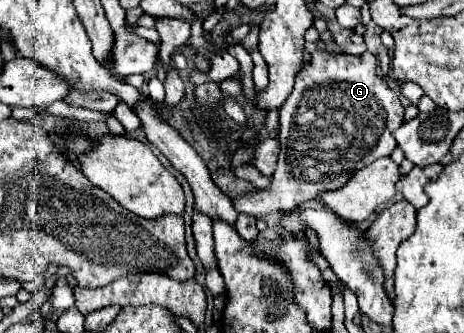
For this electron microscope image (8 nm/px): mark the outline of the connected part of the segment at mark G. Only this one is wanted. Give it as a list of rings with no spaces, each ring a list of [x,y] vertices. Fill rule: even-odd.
[[[322,51],[312,53],[312,63],[300,71],[290,99],[286,99],[284,107],[280,109],[280,157],[272,185],[234,197],[232,203],[238,213],[258,219],[272,211],[292,211],[300,203],[316,199],[322,191],[340,189],[354,171],[370,165],[378,157],[388,157],[394,151],[396,139],[392,133],[404,123],[404,107],[400,105],[396,93],[382,81],[382,77],[376,75],[376,65],[378,59],[368,51],[362,55],[342,53],[336,57]]]

